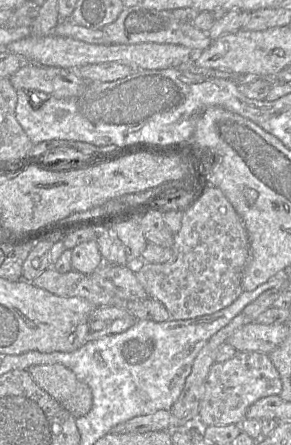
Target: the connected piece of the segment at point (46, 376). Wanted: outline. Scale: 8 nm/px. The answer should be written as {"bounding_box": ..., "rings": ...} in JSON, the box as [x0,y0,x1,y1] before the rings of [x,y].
{"bounding_box":[27,364,93,418],"rings":[[[63,364],[31,366],[27,371],[36,384],[74,418],[90,412],[93,405],[91,389]]]}

